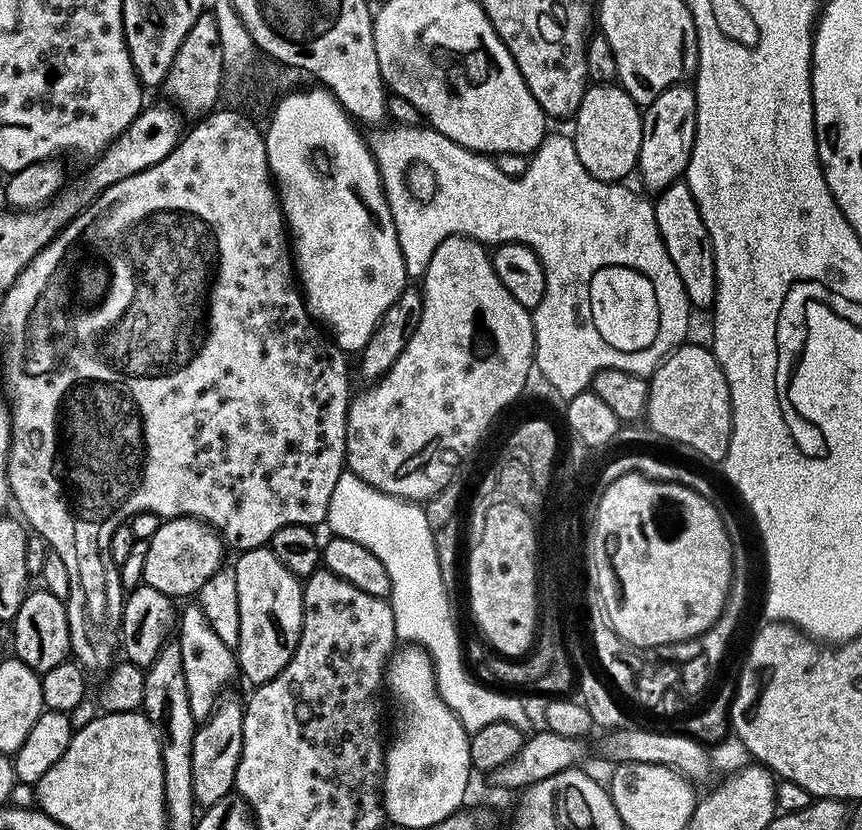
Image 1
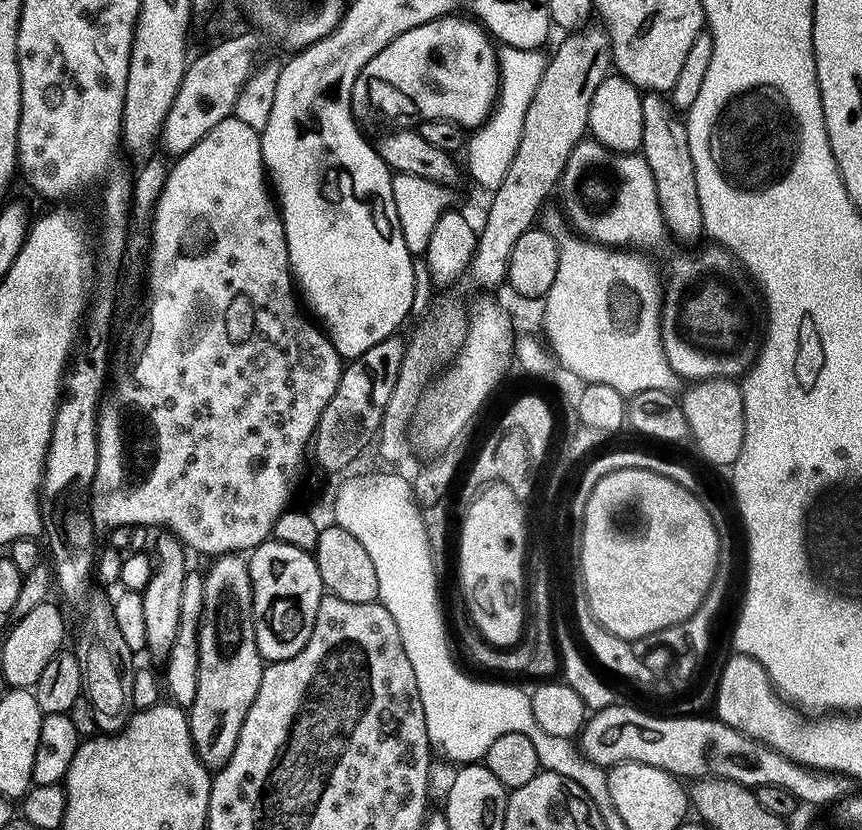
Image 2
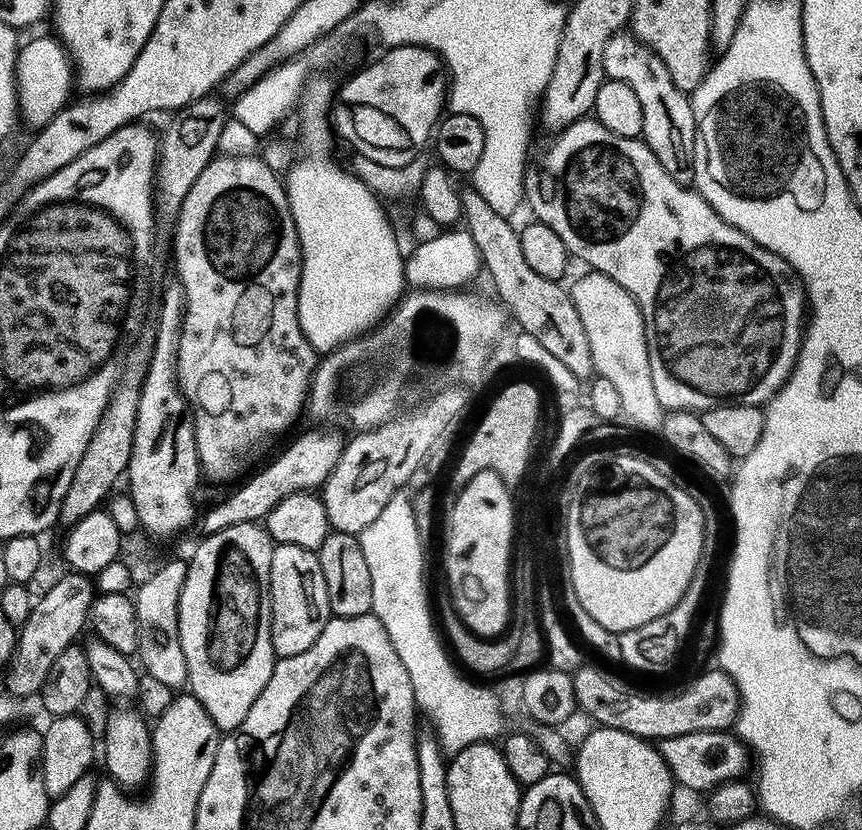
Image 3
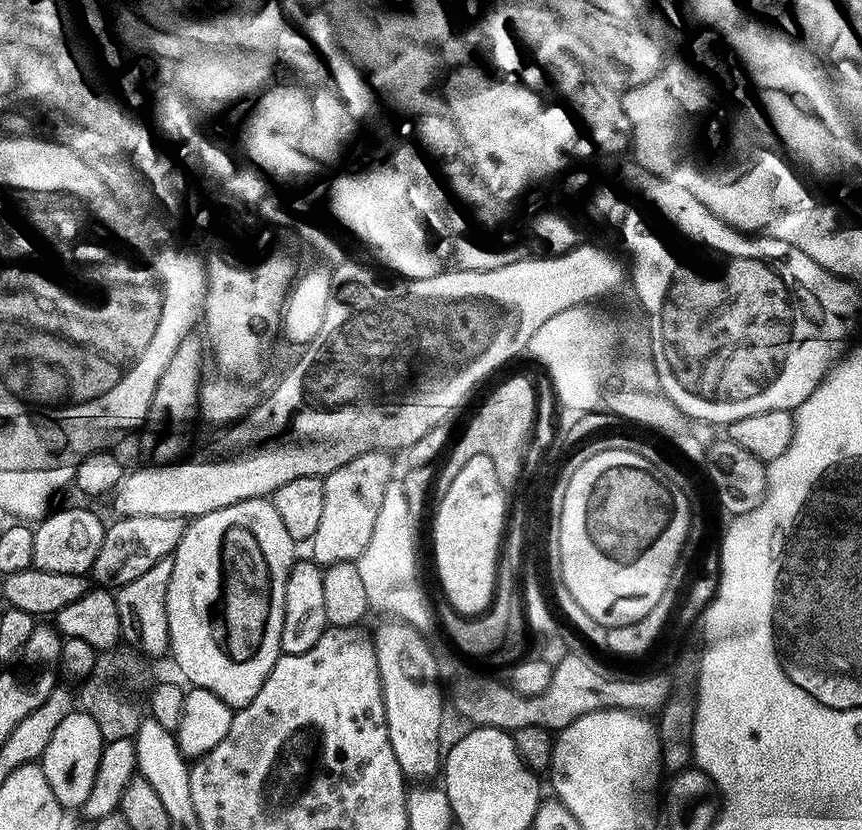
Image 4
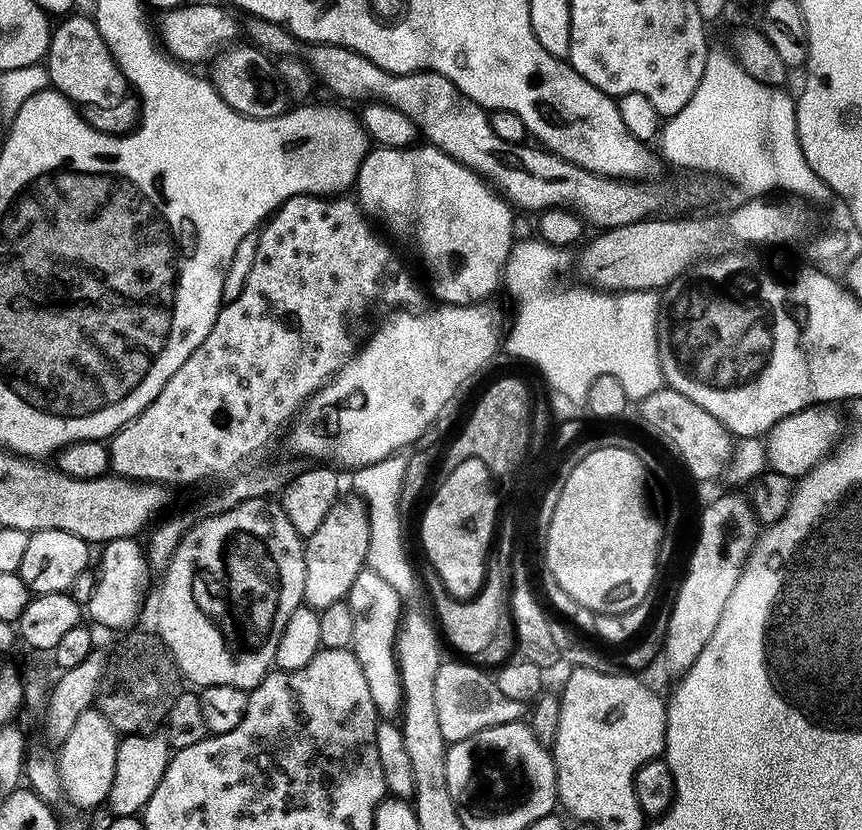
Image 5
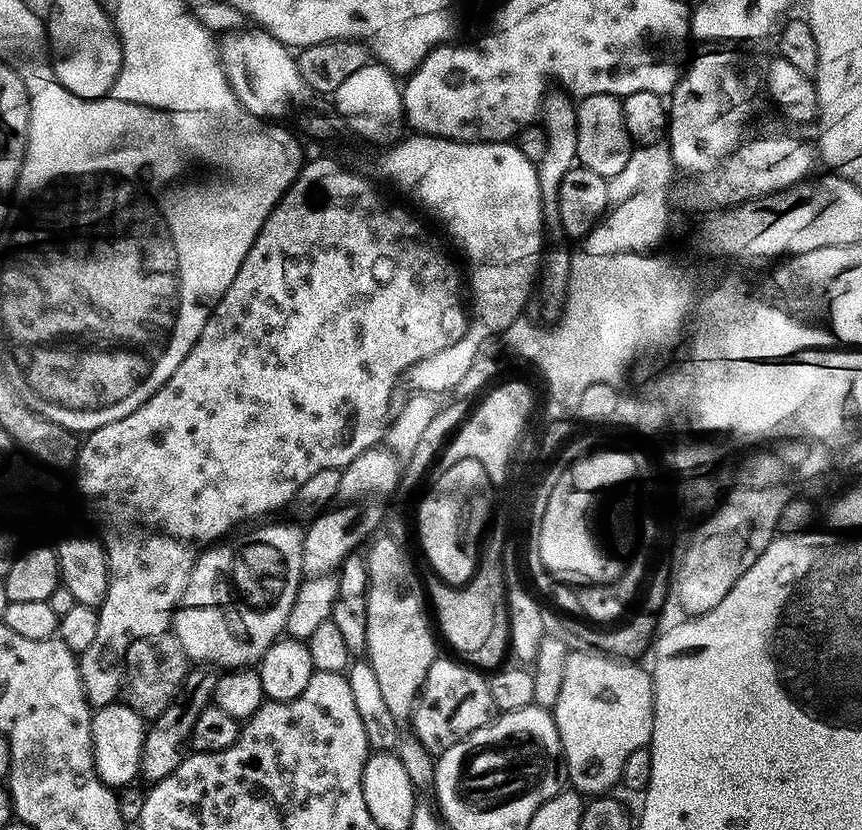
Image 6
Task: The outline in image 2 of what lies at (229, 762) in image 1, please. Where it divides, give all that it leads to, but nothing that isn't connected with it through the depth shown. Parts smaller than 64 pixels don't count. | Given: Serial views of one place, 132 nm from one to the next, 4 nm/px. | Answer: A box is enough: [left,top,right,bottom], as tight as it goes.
[187,555,266,770]

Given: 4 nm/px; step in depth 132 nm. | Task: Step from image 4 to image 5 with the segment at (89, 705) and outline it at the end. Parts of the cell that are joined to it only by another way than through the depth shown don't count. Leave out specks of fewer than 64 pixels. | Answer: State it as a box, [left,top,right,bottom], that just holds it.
[94,630,182,734]

